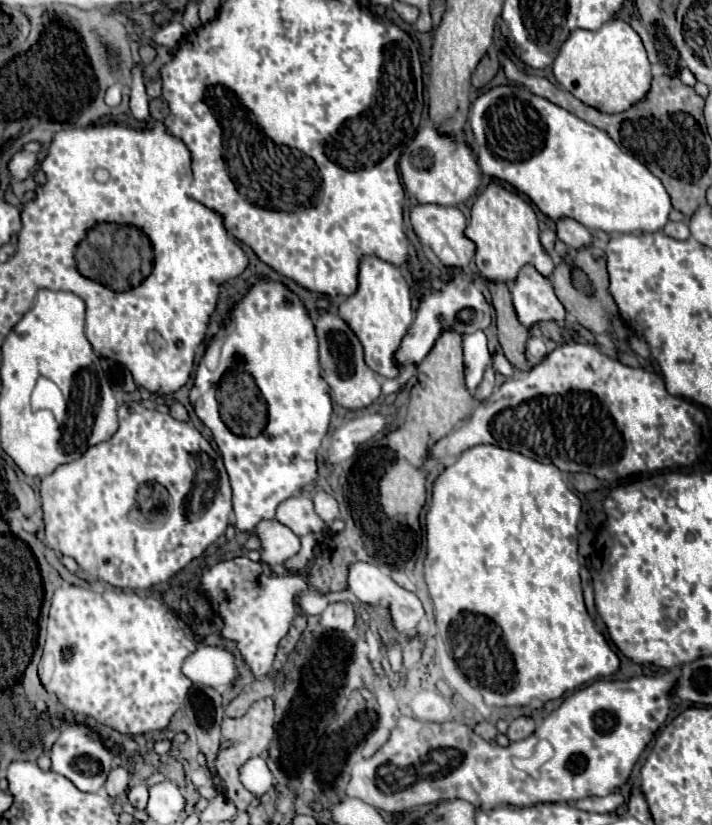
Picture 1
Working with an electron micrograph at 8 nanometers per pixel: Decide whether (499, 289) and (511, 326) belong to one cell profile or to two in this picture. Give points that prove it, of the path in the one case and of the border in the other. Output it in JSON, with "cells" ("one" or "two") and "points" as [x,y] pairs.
{"cells":"one","points":[[501,308]]}

